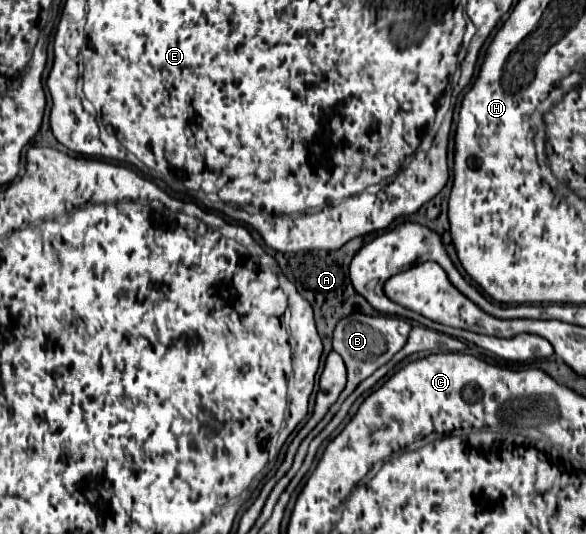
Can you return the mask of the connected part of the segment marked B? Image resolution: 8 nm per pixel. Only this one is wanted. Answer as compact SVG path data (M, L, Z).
M354 312L346 318L342 318L334 330L334 336L332 336L332 348L342 356L344 364L346 364L346 370L348 370L348 384L346 388L342 390L338 402L328 410L326 418L322 420L322 424L326 424L330 420L330 416L336 414L336 410L340 408L340 404L346 400L346 396L362 382L366 380L376 368L380 368L382 364L386 364L402 346L404 342L408 340L408 330L412 326L402 320L402 318L390 318L390 316L368 316L368 314L362 314L362 312Z

